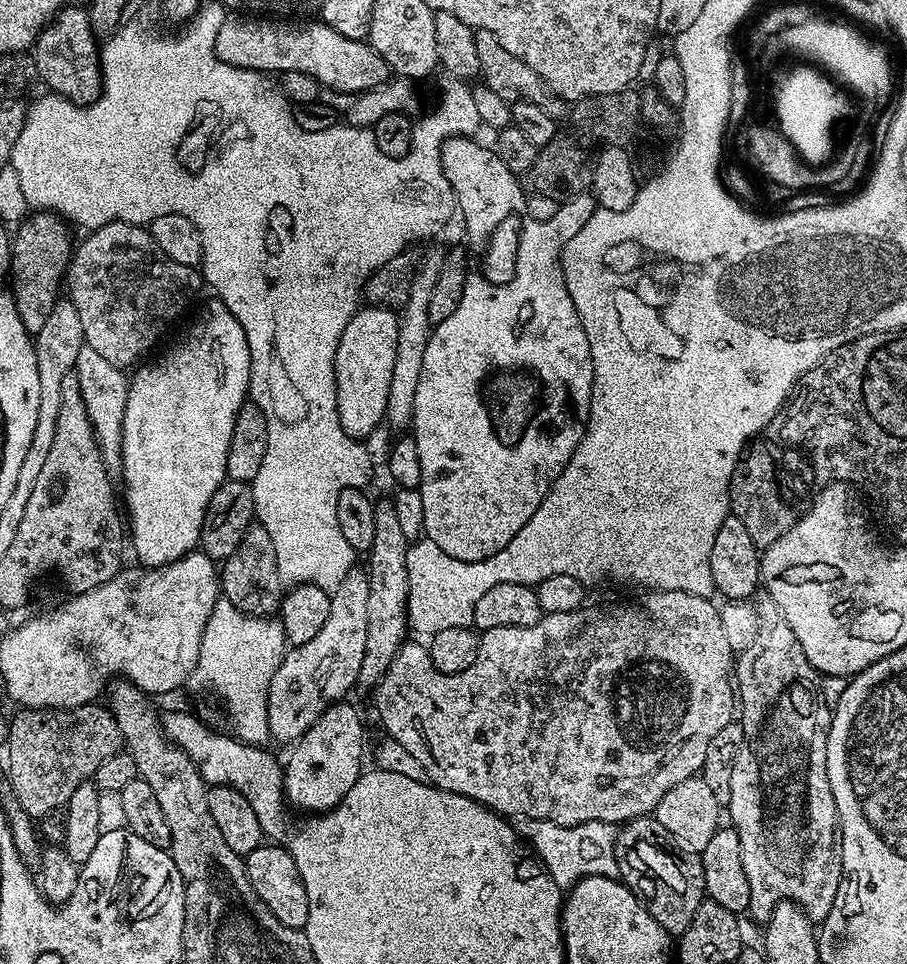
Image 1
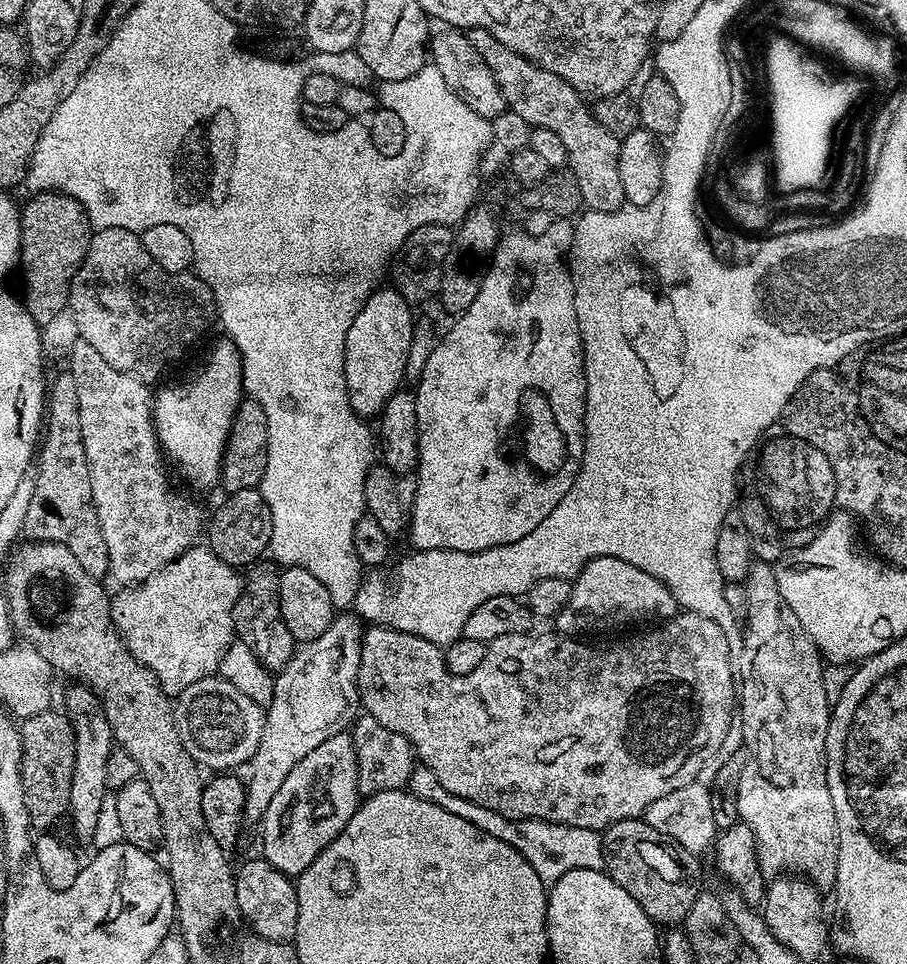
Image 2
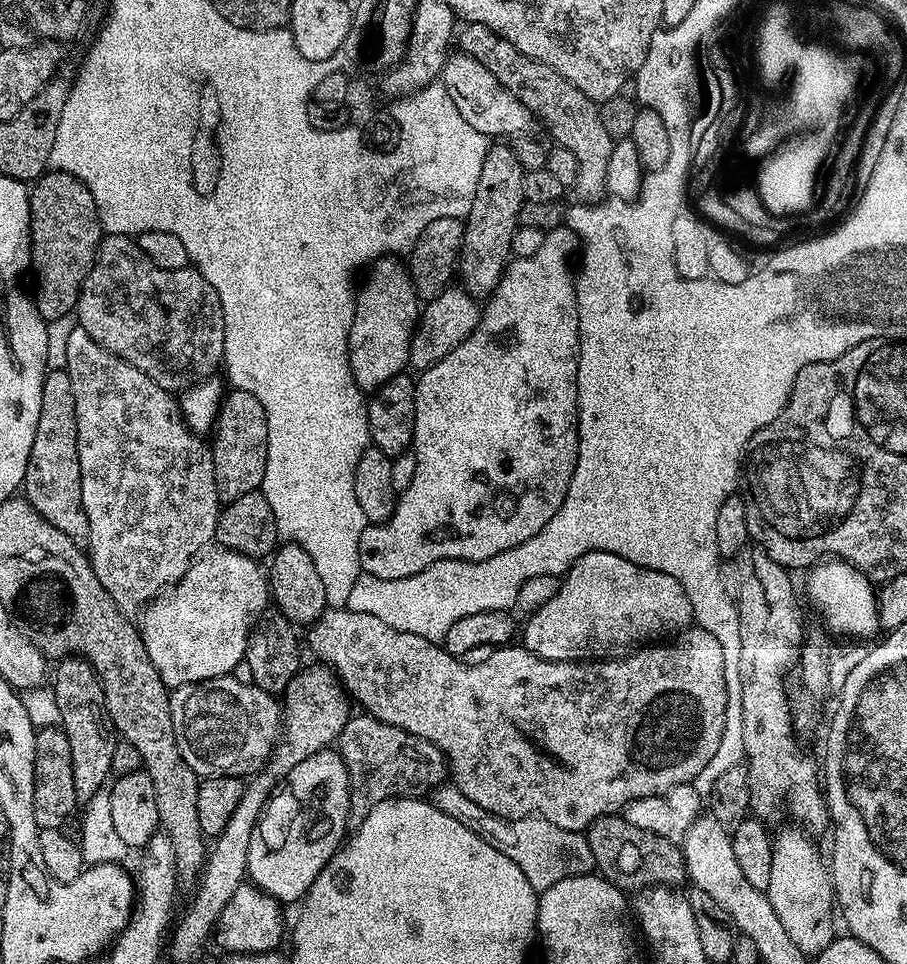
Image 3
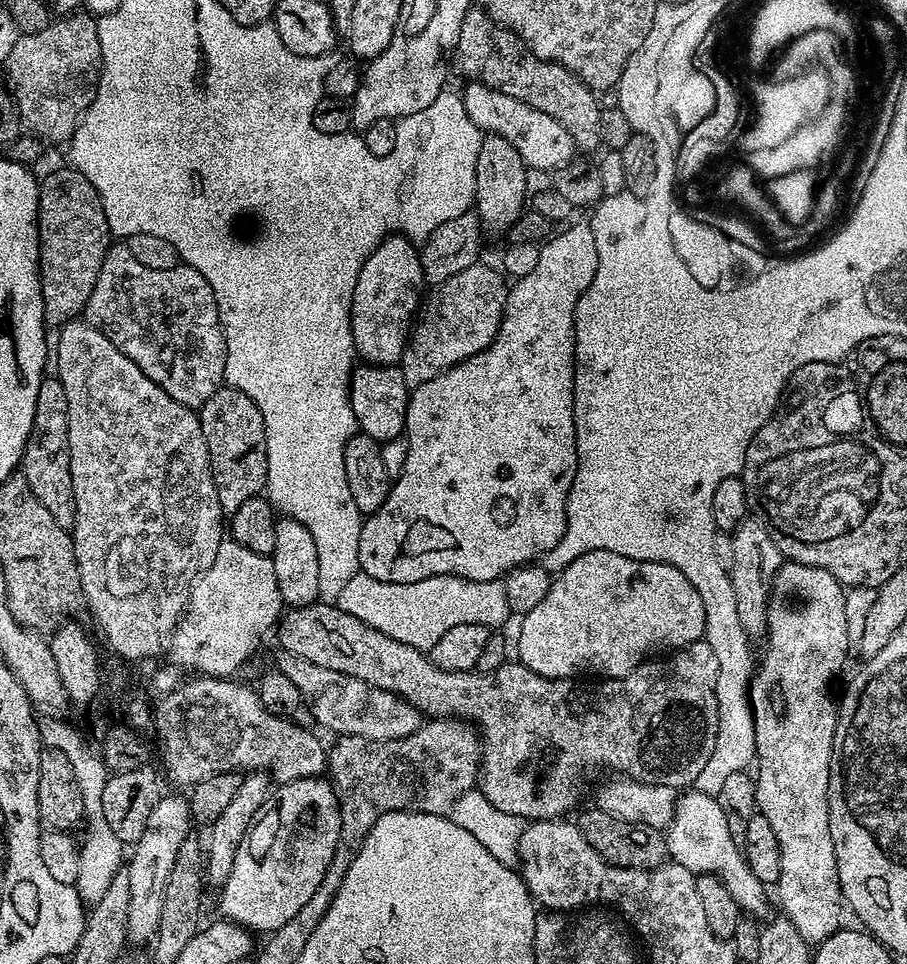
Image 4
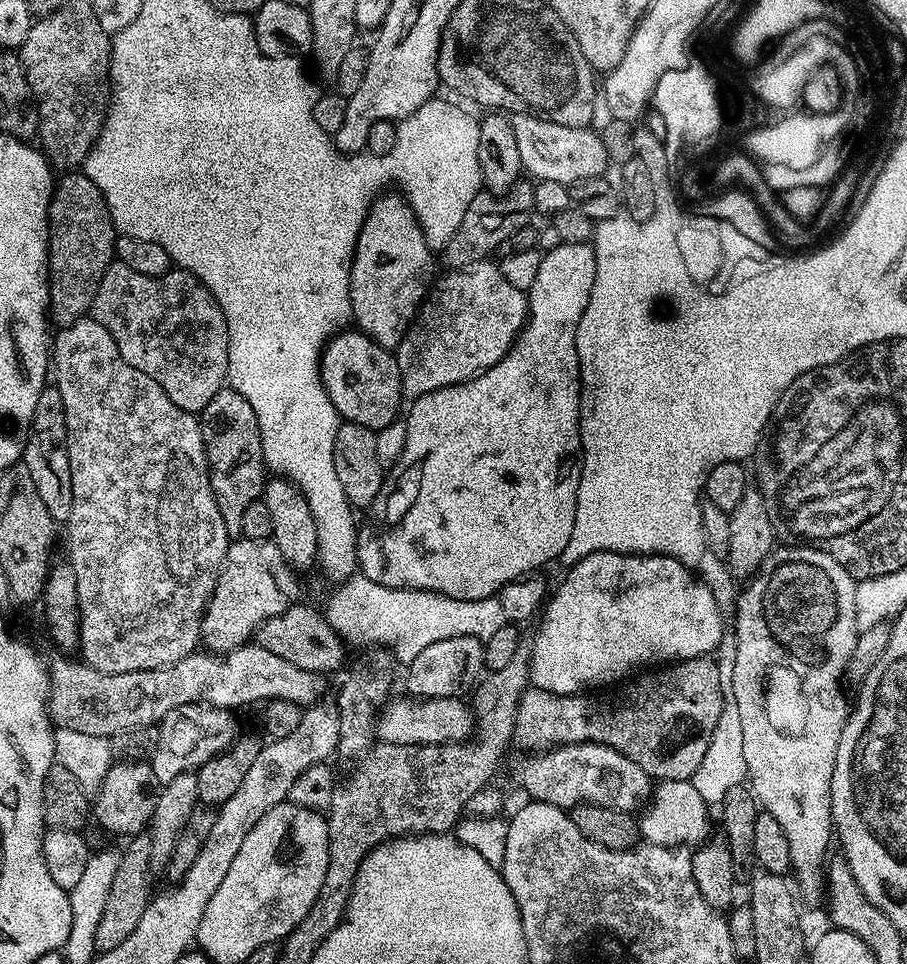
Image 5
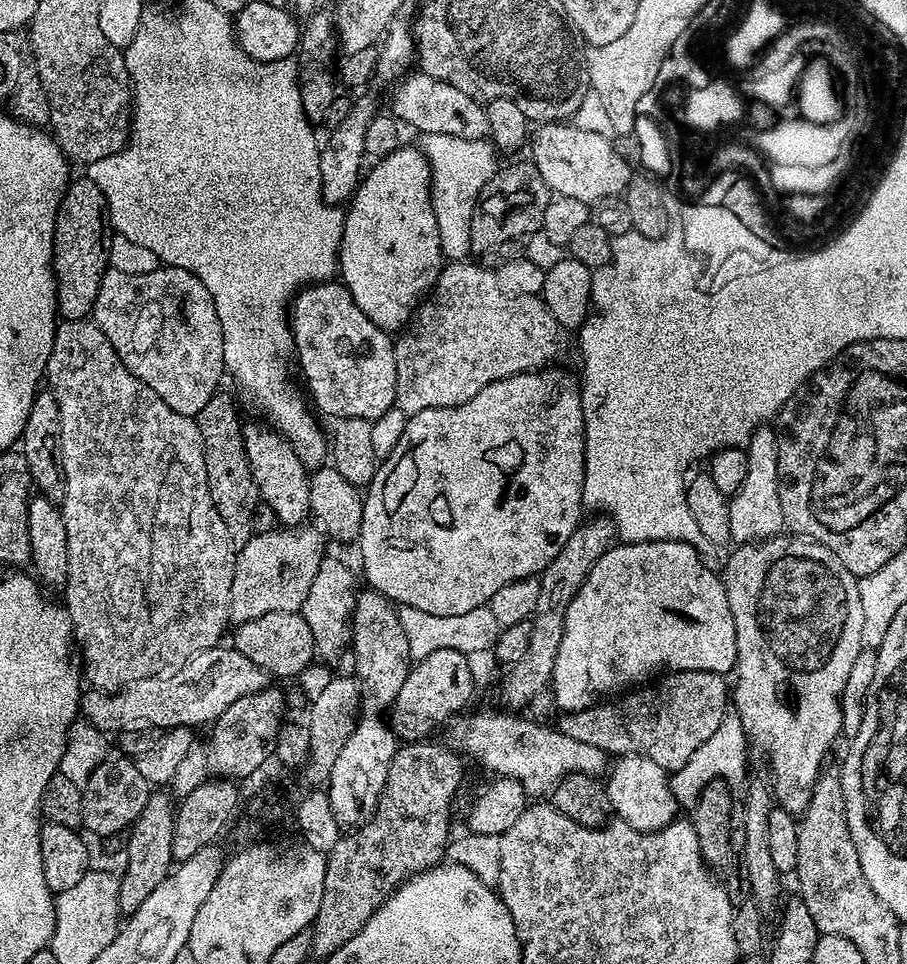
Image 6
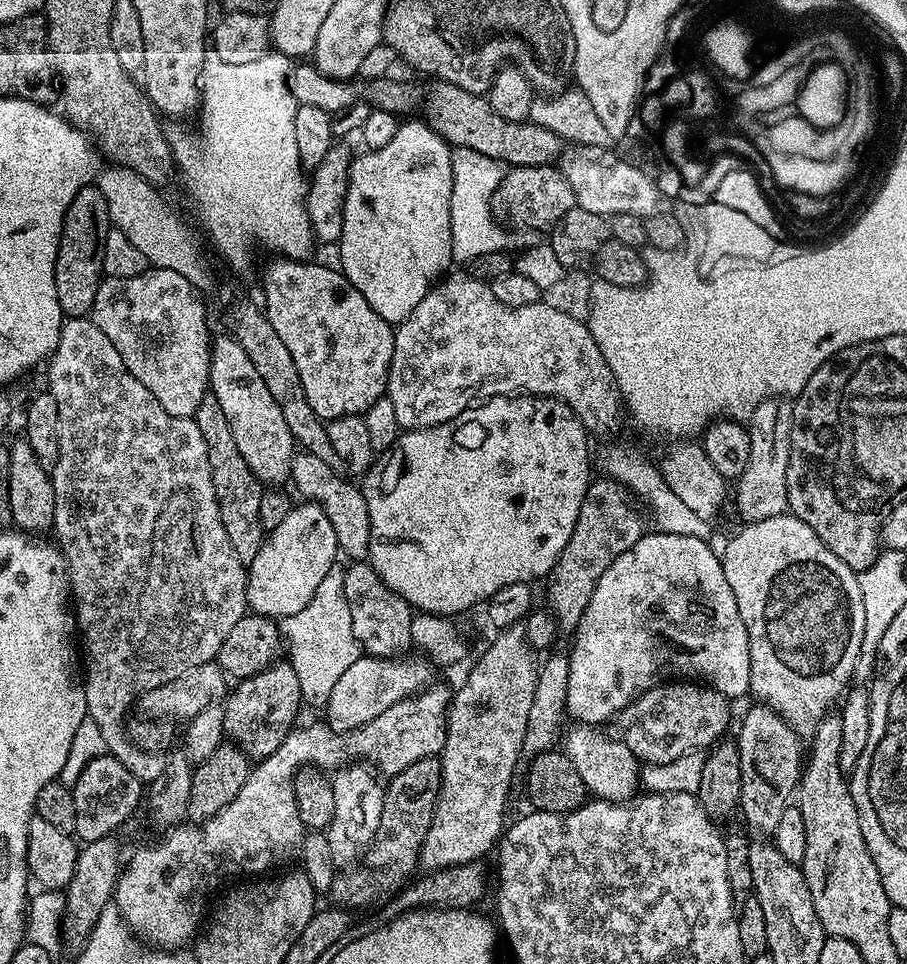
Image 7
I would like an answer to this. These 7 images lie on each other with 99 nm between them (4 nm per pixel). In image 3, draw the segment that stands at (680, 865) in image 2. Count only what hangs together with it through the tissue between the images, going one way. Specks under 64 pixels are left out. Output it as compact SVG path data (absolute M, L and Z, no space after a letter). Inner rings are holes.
M623 815L600 816L586 830L586 835L592 851L592 863L595 871L621 890L628 890L632 880L637 880L640 886L680 886L680 883L685 883L683 851L671 840L662 838L653 832L638 830L638 826L630 826L630 822L626 822Z

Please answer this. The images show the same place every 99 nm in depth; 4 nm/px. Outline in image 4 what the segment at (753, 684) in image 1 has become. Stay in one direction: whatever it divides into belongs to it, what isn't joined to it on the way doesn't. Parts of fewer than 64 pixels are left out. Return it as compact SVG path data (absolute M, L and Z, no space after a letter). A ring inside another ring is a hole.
M748 518L731 533L734 548L734 566L728 571L732 579L734 594L738 598L738 618L747 630L749 637L763 637L768 627L768 598L772 587L772 579L782 563L778 546L770 538L768 529L759 519Z

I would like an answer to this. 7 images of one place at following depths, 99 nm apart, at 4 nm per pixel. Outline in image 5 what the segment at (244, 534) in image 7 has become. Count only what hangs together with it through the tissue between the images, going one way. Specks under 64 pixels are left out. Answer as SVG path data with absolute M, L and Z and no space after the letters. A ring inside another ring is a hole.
M225 386L206 402L198 414L200 433L205 444L208 459L210 486L216 496L222 521L229 537L240 536L242 514L250 507L250 502L261 499L266 483L266 465L262 454L262 434L258 430L258 418L250 402L242 398L231 386Z

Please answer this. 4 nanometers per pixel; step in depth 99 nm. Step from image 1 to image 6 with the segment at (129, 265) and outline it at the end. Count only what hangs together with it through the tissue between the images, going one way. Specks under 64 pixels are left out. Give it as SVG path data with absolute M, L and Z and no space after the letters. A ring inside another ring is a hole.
M162 266L150 274L122 274L109 268L98 286L98 298L92 307L91 319L98 330L110 338L110 346L126 370L146 382L146 386L150 386L150 390L154 390L154 394L158 394L170 410L195 418L202 406L217 395L219 388L216 387L226 376L220 319L214 298L210 298L210 290L206 290L206 286L202 286L200 279L190 274L190 270Z

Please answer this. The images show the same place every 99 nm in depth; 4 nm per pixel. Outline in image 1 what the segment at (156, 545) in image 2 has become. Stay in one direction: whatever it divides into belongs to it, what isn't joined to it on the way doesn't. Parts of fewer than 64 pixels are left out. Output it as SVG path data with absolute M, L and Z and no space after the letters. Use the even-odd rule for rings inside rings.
M82 347L78 350L74 375L82 390L82 400L86 406L100 453L109 469L121 467L122 457L122 422L126 414L126 398L128 397L129 377L121 369L114 367L102 354L96 353L93 348Z

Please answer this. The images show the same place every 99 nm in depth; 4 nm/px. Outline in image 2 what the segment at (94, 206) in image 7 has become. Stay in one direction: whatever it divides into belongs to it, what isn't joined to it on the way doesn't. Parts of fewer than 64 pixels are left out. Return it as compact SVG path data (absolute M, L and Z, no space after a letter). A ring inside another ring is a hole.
M38 192L29 195L29 200L20 208L20 258L18 272L24 275L24 309L34 318L34 322L43 326L50 322L54 314L68 306L68 295L74 274L80 268L82 258L86 258L86 250L92 241L94 231L92 223L84 208L74 198L64 192Z

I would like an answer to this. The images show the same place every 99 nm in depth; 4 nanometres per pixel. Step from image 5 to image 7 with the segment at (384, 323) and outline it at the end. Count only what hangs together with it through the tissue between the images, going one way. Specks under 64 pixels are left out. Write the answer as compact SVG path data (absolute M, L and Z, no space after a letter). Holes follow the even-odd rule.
M405 119L400 125L398 134L382 150L361 151L361 156L357 155L350 166L348 175L348 189L346 190L346 202L344 203L344 217L342 218L342 234L338 241L340 248L339 271L344 273L344 277L350 281L370 302L374 314L382 317L387 324L398 326L402 321L411 316L414 306L426 298L426 294L445 275L447 264L453 263L452 258L452 235L450 234L450 194L452 193L452 153L453 149L447 144L437 132L432 129L431 123L420 120Z

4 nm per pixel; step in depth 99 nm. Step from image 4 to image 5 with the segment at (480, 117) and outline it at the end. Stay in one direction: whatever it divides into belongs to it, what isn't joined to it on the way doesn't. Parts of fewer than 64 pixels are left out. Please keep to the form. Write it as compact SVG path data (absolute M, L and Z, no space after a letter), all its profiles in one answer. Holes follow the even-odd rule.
M517 112L511 117L514 126L514 139L518 142L518 150L522 154L522 166L527 175L536 176L537 181L549 180L560 182L567 186L580 183L582 180L595 180L605 175L604 167L609 167L610 161L606 147L601 137L591 127L571 128L562 126L553 120L544 120L541 116L529 116L527 112Z

